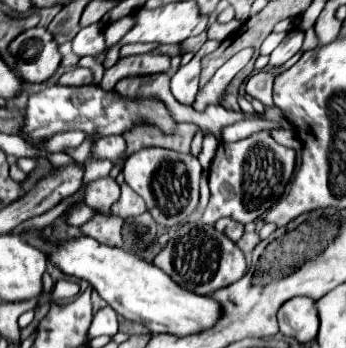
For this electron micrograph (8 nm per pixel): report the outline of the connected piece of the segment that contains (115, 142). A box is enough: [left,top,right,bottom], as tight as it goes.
[93,136,127,168]

